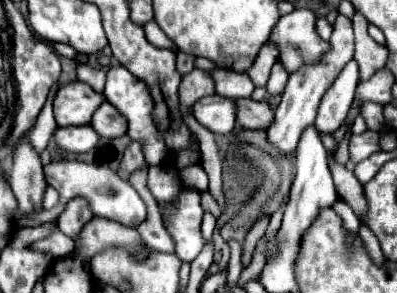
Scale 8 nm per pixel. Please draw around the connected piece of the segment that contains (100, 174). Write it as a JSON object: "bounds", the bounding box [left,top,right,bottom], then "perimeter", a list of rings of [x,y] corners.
{"bounds":[19,160,147,228],"perimeter":[[[59,160],[59,162],[51,162],[45,168],[45,178],[47,178],[47,184],[53,186],[53,188],[57,188],[59,194],[61,194],[59,208],[53,208],[53,212],[39,210],[39,212],[35,212],[35,216],[21,216],[19,214],[19,226],[39,226],[39,224],[57,220],[57,216],[63,212],[67,200],[71,200],[75,196],[81,196],[81,198],[89,200],[91,210],[93,210],[95,216],[111,218],[111,220],[121,222],[125,226],[137,228],[147,218],[147,206],[141,200],[141,196],[137,194],[137,190],[127,180],[119,178],[117,172],[109,170],[107,166],[85,164],[85,162],[77,162],[77,160]]]}

